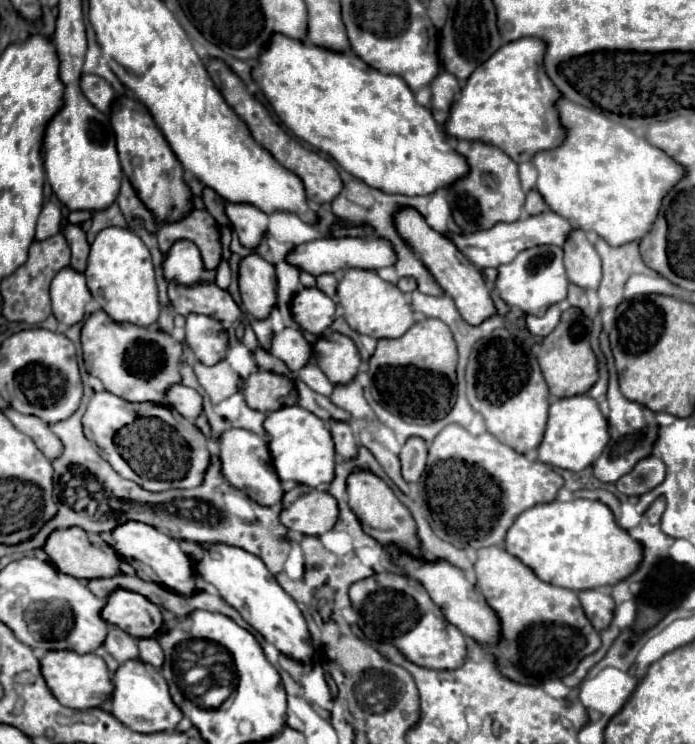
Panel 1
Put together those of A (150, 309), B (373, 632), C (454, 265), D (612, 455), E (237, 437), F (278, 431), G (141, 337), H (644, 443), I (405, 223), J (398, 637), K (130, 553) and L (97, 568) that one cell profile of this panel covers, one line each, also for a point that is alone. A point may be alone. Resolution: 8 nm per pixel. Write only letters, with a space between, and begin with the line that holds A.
A
B J
C I
D H
E
F
G
K
L

